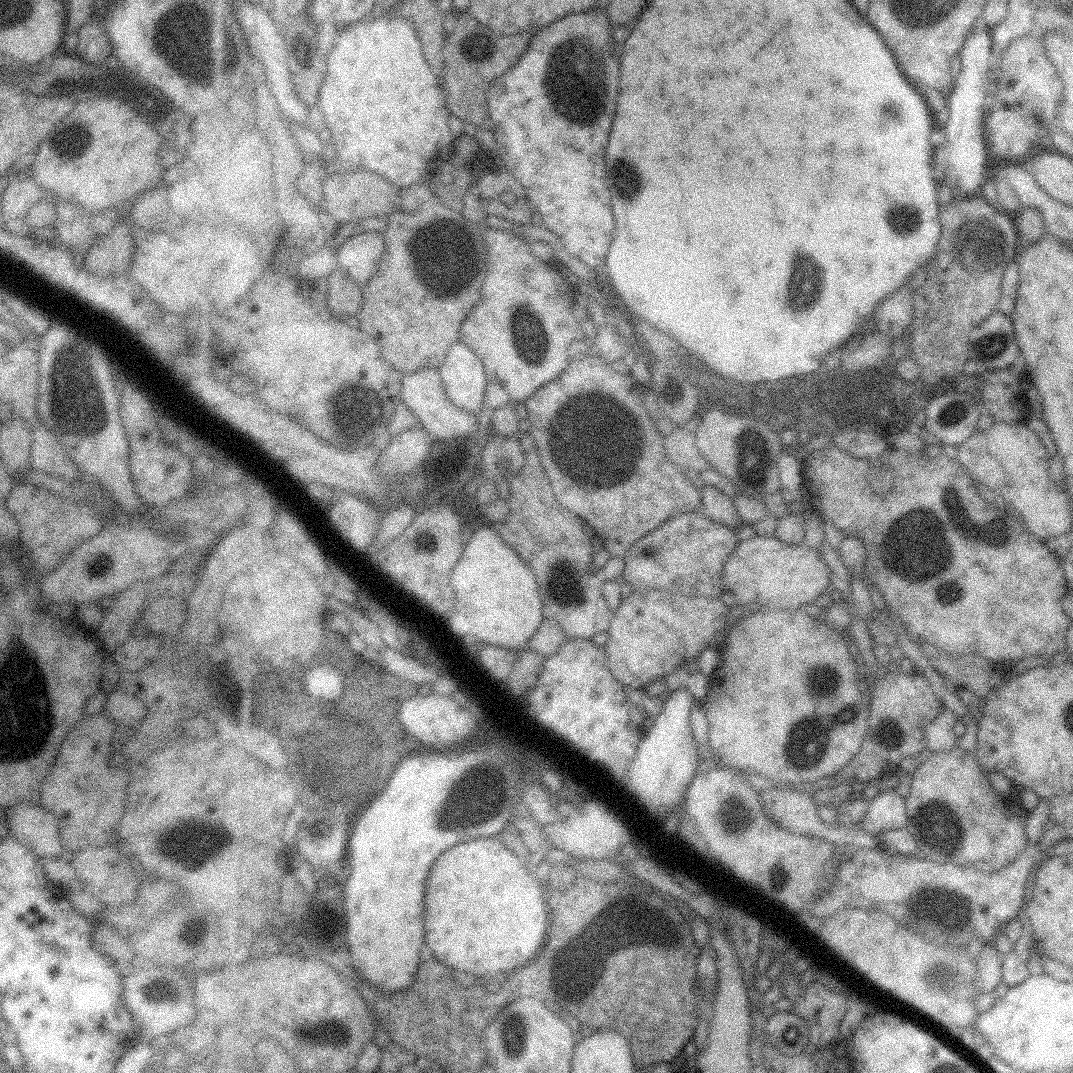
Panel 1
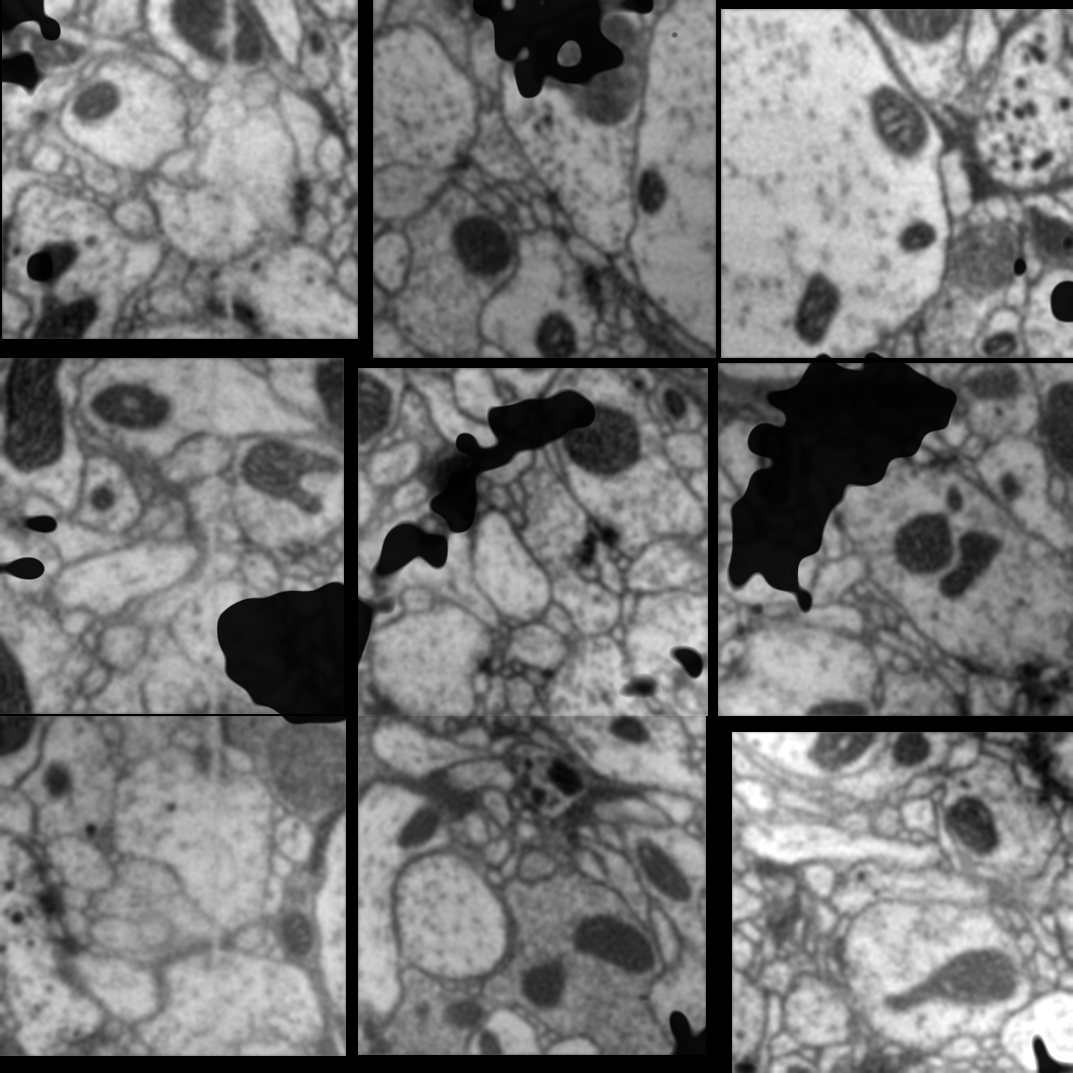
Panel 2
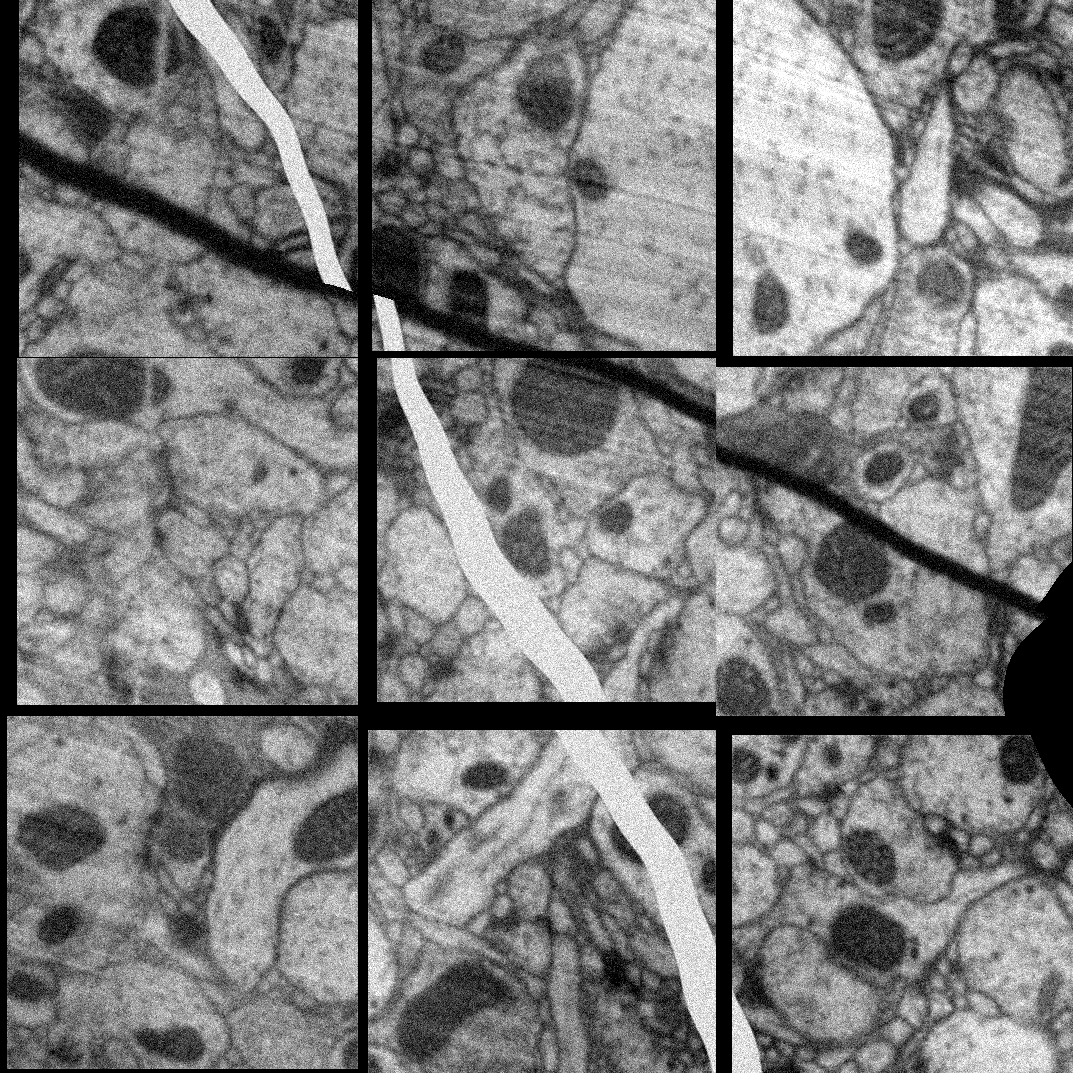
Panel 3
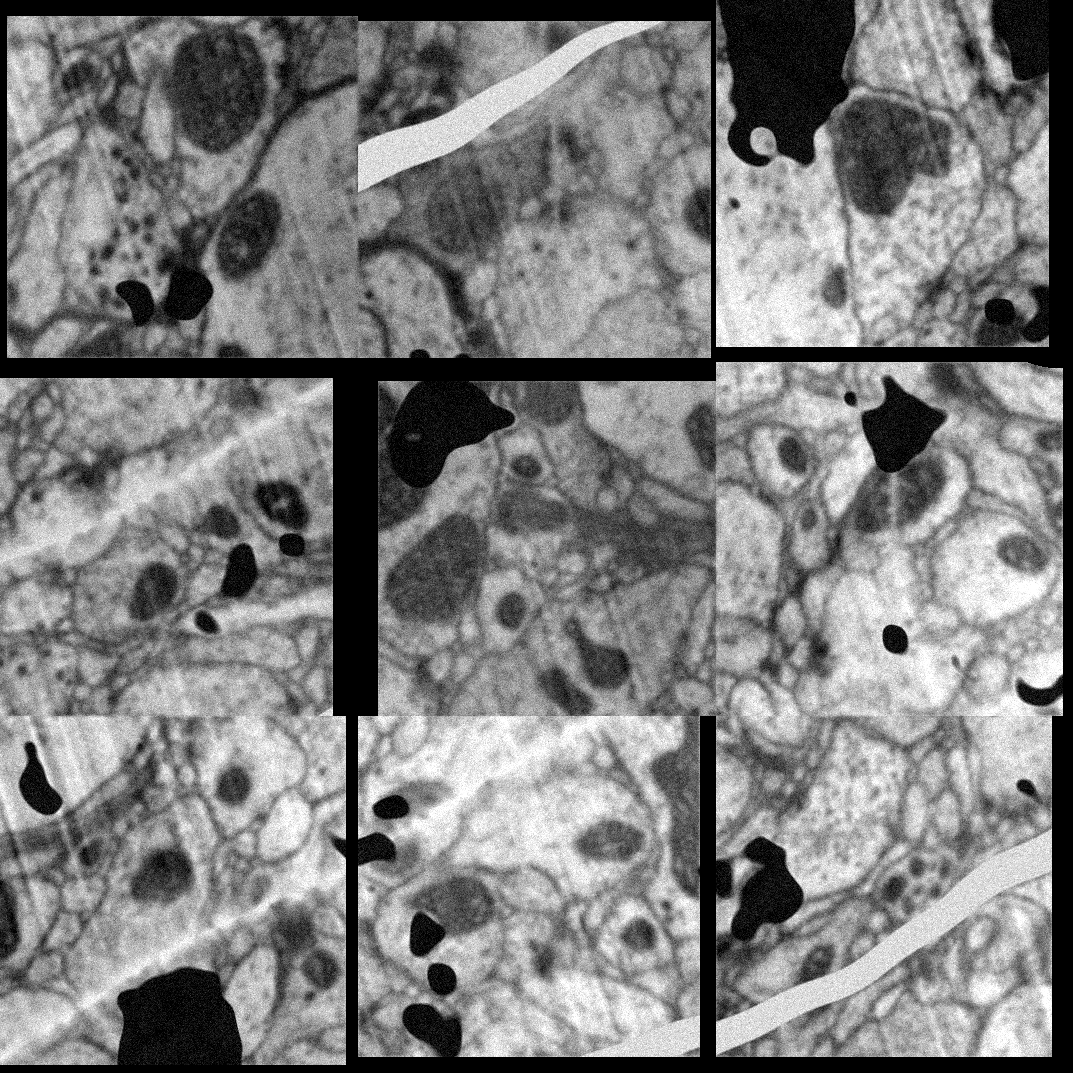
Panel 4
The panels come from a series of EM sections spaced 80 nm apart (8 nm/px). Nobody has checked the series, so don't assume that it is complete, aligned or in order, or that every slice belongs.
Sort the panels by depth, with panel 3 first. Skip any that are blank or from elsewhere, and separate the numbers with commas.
3, 1, 2, 4

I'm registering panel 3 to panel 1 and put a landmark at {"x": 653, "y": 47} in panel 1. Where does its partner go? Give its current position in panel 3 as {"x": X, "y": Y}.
{"x": 634, "y": 54}

